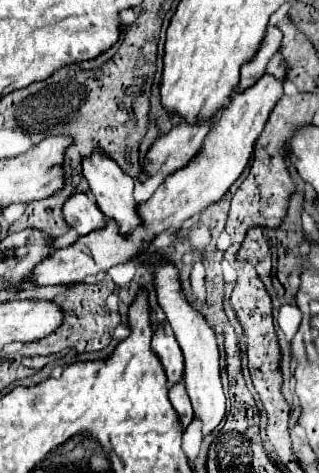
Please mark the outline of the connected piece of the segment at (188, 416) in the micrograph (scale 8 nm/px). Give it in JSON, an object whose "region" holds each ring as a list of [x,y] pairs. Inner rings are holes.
{"region":[[[178,383],[176,387],[170,389],[170,401],[172,401],[172,407],[176,409],[178,413],[178,419],[180,419],[180,425],[186,429],[192,421],[192,405],[190,405],[190,399],[184,391],[184,383]]]}

